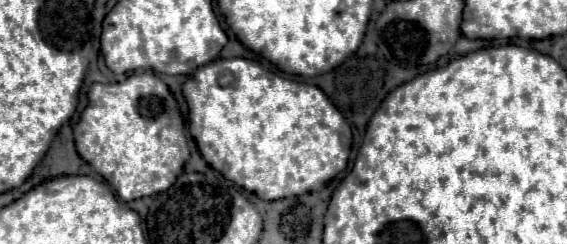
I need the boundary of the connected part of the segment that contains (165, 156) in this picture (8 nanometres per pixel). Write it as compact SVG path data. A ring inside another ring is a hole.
M136 73L112 85L94 83L88 107L74 127L74 141L78 155L116 189L122 201L162 193L190 157L176 99L154 73Z

